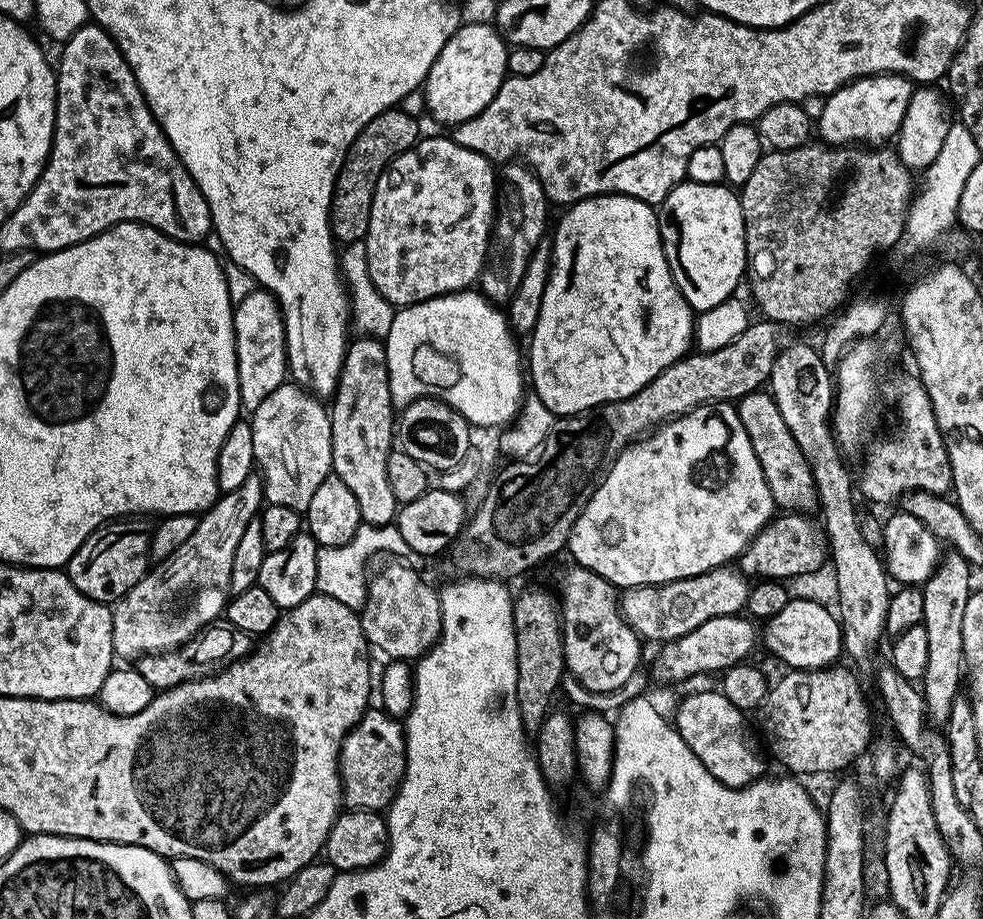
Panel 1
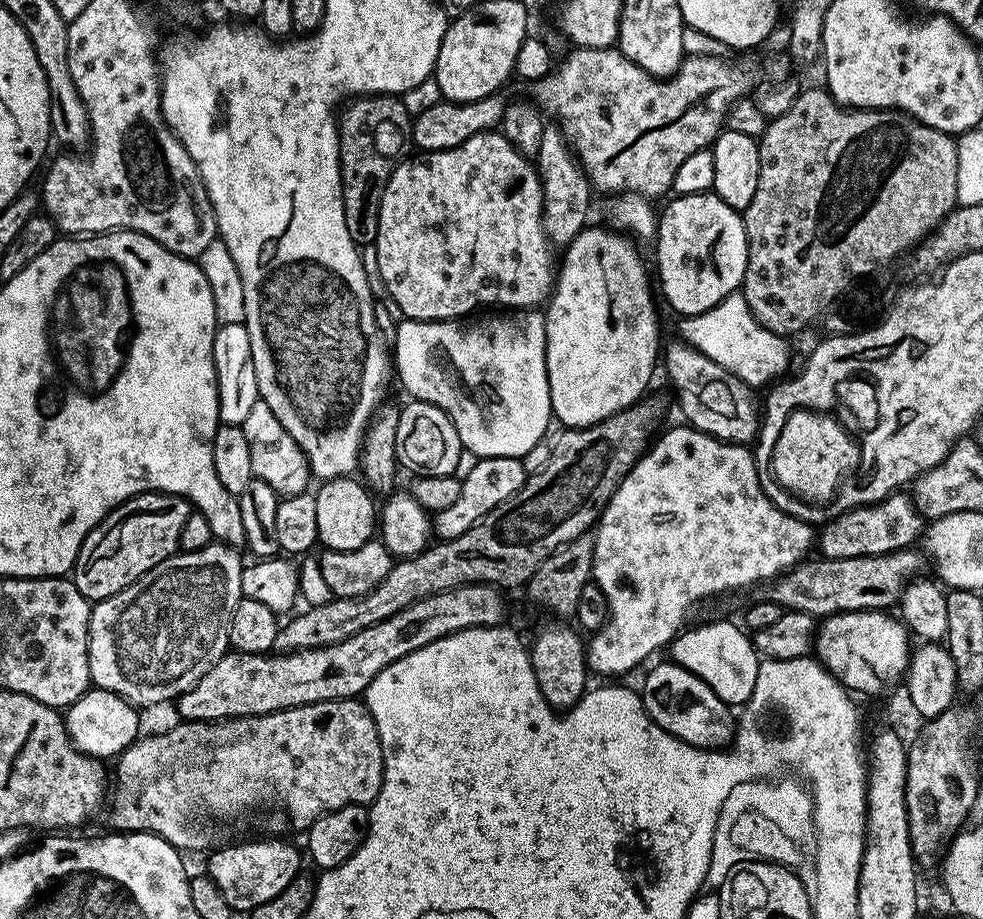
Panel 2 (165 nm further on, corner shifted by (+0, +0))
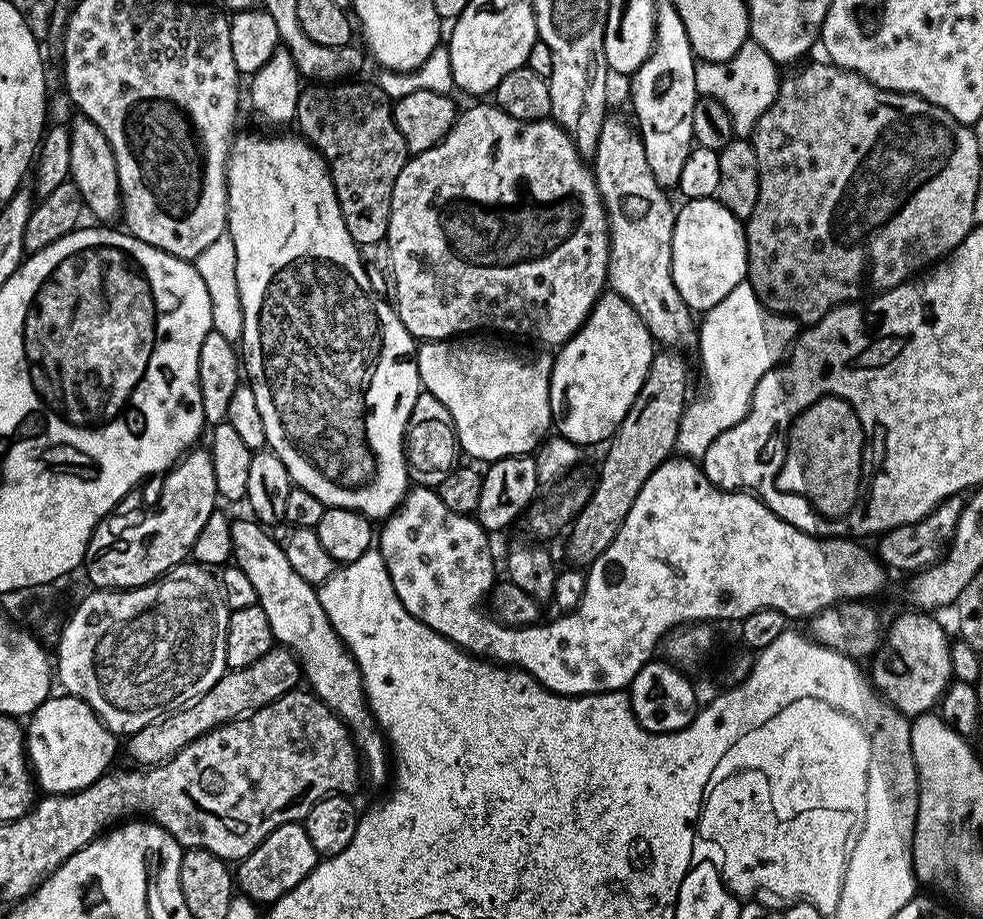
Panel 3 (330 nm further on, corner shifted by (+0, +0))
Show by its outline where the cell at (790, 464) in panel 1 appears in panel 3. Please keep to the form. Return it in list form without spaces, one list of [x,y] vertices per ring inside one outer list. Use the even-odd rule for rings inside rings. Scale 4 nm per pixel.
[[[615,114],[605,118],[594,155],[596,185],[600,190],[604,209],[608,211],[607,287],[618,293],[630,306],[634,306],[638,318],[642,318],[646,330],[657,345],[676,350],[681,347],[680,340],[684,340],[686,347],[695,349],[698,344],[698,332],[694,327],[694,320],[692,324],[690,309],[686,306],[682,294],[678,294],[678,286],[674,286],[672,273],[672,243],[677,209],[674,204],[672,208],[671,202],[668,201],[669,193],[660,188],[654,174],[650,174],[650,162],[646,162],[639,131],[629,121],[628,124]]]

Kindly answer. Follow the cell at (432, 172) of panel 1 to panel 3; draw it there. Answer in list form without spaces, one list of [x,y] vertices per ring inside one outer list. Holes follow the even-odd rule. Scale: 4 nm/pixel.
[[[476,102],[473,108],[468,108],[459,113],[454,122],[454,126],[447,132],[444,139],[439,140],[430,150],[425,152],[417,152],[402,166],[402,174],[398,174],[398,182],[394,182],[394,194],[390,198],[390,226],[388,227],[388,235],[386,241],[389,244],[390,258],[392,259],[392,271],[395,273],[397,282],[397,298],[394,301],[396,313],[400,315],[402,326],[406,326],[406,330],[410,335],[416,337],[417,341],[426,340],[451,340],[459,337],[461,334],[476,334],[479,328],[497,328],[500,332],[513,332],[516,336],[529,336],[532,340],[537,340],[540,344],[556,344],[562,346],[568,341],[577,330],[586,322],[586,318],[592,313],[592,308],[600,299],[605,291],[608,282],[608,211],[604,209],[604,203],[600,197],[600,190],[596,185],[596,177],[593,169],[588,168],[585,157],[582,156],[576,148],[576,143],[555,120],[549,118],[546,120],[519,120],[518,118],[510,118],[510,114],[506,114],[495,103]]]

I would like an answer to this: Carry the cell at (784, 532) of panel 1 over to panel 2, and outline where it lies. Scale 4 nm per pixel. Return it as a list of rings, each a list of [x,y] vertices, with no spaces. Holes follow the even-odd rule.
[[[893,494],[887,500],[881,500],[879,504],[859,506],[829,519],[818,532],[819,555],[833,560],[859,556],[885,556],[891,552],[911,549],[912,543],[915,540],[917,543],[918,537],[923,533],[926,520],[905,497],[904,500],[900,494]]]

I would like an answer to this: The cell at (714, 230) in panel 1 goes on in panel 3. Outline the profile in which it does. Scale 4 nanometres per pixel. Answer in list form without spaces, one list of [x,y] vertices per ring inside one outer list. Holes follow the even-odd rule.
[[[709,198],[707,200],[690,200],[681,203],[681,205],[679,205],[676,213],[674,242],[672,243],[672,273],[674,274],[674,286],[678,286],[678,294],[682,294],[682,298],[686,302],[688,309],[693,313],[697,312],[696,314],[703,314],[711,310],[714,306],[718,306],[718,302],[722,302],[722,298],[726,298],[726,294],[730,294],[730,290],[741,287],[741,285],[745,283],[748,274],[748,237],[741,217],[730,214],[730,210],[726,210],[726,206],[722,206],[719,200],[715,198]]]

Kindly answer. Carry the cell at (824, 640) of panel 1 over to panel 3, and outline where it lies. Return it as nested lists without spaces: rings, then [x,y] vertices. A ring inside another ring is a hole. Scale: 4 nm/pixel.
[[[907,610],[892,625],[887,625],[886,635],[877,650],[875,656],[871,657],[872,672],[870,679],[872,687],[887,700],[897,712],[901,712],[905,718],[915,718],[923,712],[931,712],[941,703],[944,693],[952,684],[951,654],[952,644],[944,633],[944,628],[935,619],[935,615],[923,610]]]

